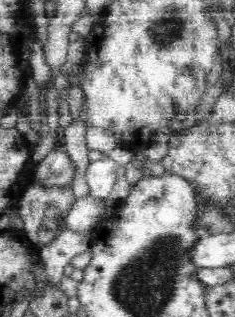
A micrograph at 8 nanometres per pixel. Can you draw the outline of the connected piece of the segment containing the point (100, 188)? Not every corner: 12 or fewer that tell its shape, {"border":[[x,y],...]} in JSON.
{"border":[[109,156],[88,164],[85,178],[93,198],[106,200],[117,180]]}

